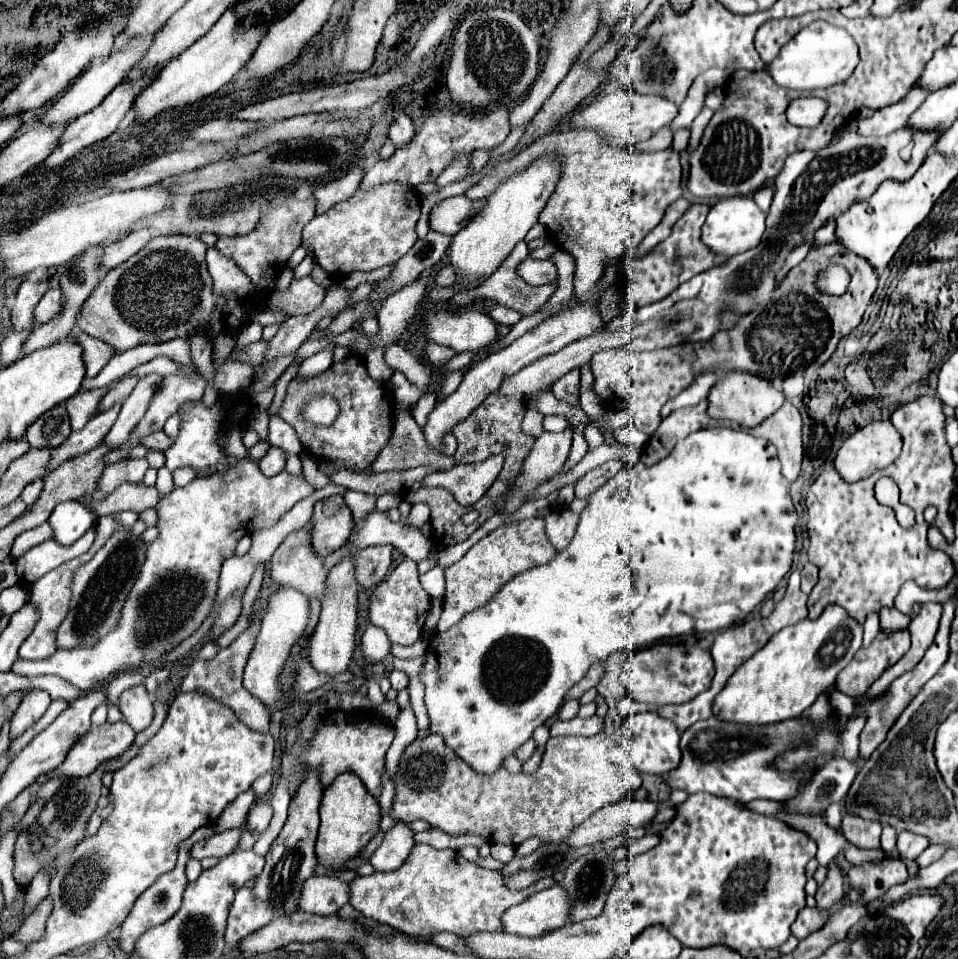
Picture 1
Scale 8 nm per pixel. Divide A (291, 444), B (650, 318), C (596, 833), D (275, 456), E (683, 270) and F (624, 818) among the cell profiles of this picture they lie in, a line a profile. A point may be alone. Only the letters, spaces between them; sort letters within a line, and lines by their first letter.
A
B
C F
D
E

